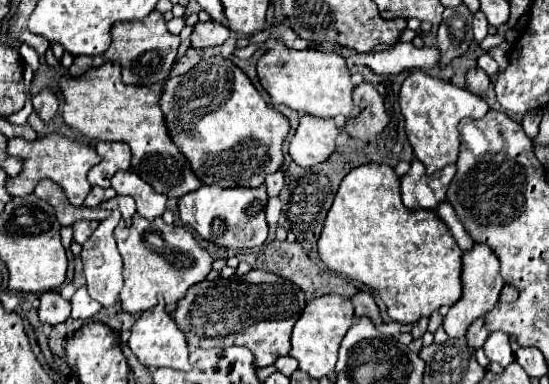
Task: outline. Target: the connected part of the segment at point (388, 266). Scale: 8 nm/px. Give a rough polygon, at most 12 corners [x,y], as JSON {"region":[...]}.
{"region":[[388,164],[344,176],[318,240],[402,324],[462,296],[462,250]]}

